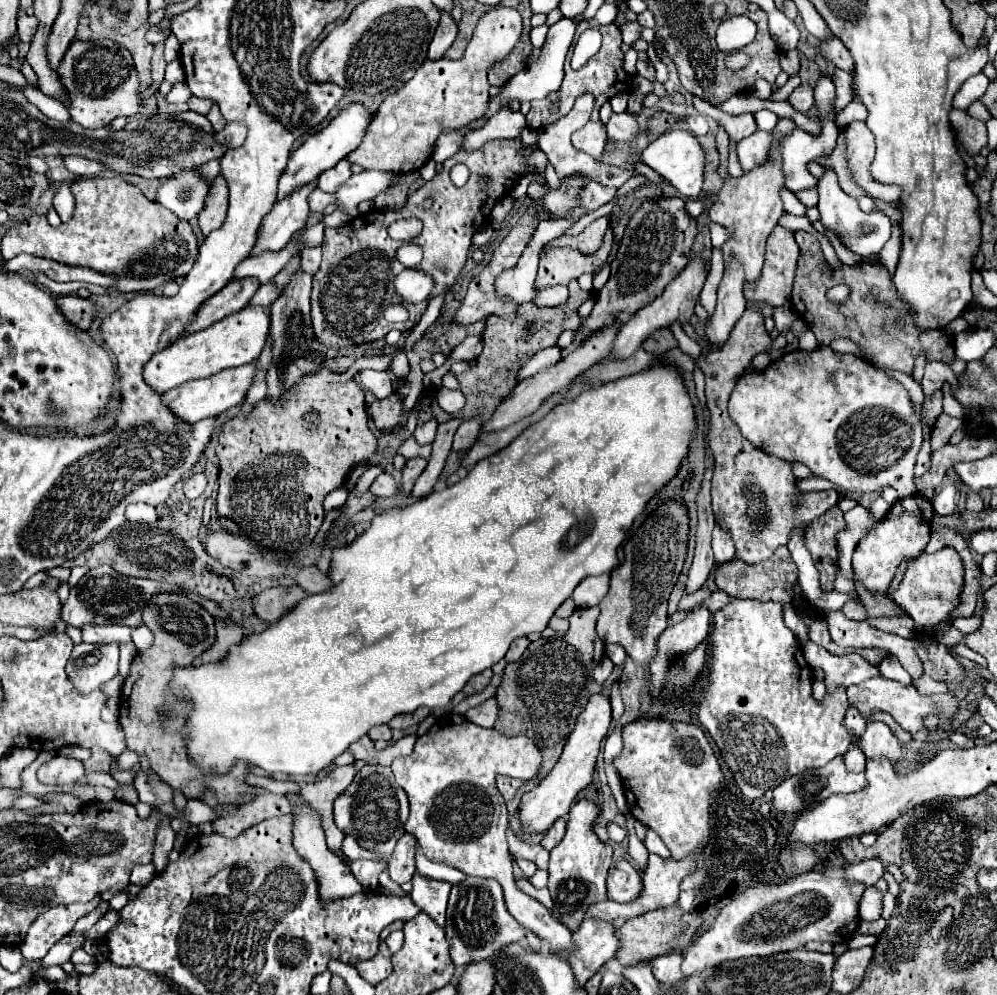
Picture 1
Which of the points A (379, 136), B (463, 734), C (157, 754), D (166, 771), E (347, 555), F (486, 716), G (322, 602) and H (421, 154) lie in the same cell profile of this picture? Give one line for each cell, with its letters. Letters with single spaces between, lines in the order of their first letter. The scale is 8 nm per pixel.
A H
B
C D
E G
F

